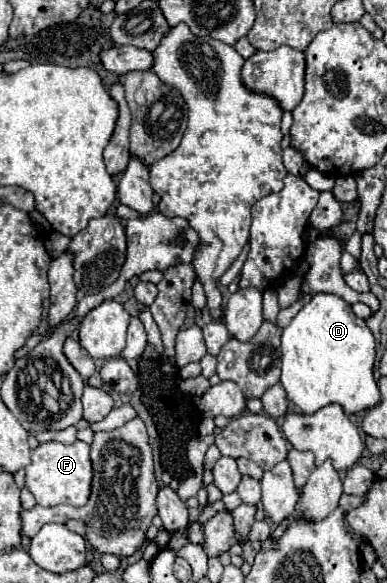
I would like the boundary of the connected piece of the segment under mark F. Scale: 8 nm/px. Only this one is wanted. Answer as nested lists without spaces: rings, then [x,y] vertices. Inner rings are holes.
[[[54,441],[44,443],[32,451],[30,459],[32,461],[26,467],[26,487],[30,489],[38,505],[42,507],[58,503],[74,507],[86,505],[92,485],[92,463],[90,463],[90,447],[84,441],[76,441],[72,445],[62,445]]]

